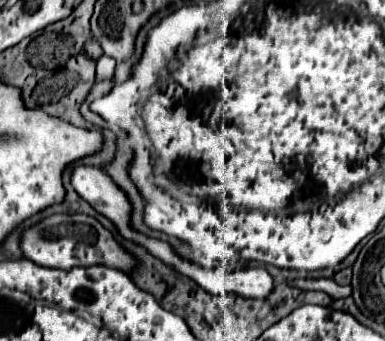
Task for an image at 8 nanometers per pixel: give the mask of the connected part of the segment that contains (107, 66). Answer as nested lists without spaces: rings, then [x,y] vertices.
[[[102,57],[96,65],[96,75],[100,79],[110,79],[114,73],[114,65],[116,65],[116,61],[112,57]]]

